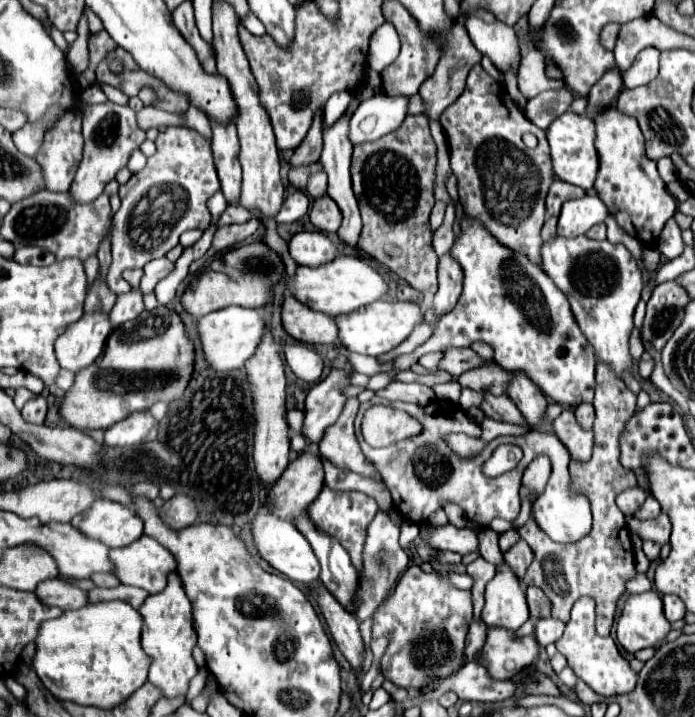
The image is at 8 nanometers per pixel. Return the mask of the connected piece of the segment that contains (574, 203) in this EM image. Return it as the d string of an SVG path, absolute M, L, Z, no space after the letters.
M582 196L564 202L558 216L558 234L560 236L580 236L586 234L594 224L604 222L608 216L604 202L598 196Z

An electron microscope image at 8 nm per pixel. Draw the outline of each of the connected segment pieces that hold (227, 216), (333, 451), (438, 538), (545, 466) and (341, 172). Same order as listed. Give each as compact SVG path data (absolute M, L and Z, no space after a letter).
M228 206L224 212L222 212L222 216L216 220L216 228L218 226L228 226L228 224L242 224L242 222L246 222L248 218L252 218L252 214L244 208L244 206Z
M358 398L346 400L346 406L340 418L336 420L336 424L332 424L326 430L320 442L320 456L324 456L328 462L332 462L340 470L356 472L362 476L372 476L374 466L362 454L360 444L354 434L354 418L356 418L358 406L360 406Z
M452 524L434 528L428 534L428 544L436 550L450 550L458 554L468 554L472 550L478 550L478 536L470 528L456 528Z
M536 456L528 464L528 468L524 470L522 484L526 486L529 493L521 503L520 516L514 522L516 528L520 528L528 520L528 512L531 512L532 502L542 494L542 490L546 486L546 480L550 476L550 470L552 470L552 462L548 462L548 458L544 458L544 456Z
M348 112L342 114L342 118L326 130L324 134L324 150L322 150L322 156L320 156L320 164L324 168L324 172L328 174L328 196L332 196L332 200L340 206L342 210L342 216L344 216L344 222L338 230L338 236L350 244L350 246L356 246L358 242L358 236L360 236L360 228L362 228L362 220L360 220L360 210L358 210L358 200L354 196L354 190L352 190L352 180L350 180L350 160L352 160L352 144L348 142Z

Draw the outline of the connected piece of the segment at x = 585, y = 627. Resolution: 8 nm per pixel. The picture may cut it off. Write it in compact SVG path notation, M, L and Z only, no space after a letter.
M578 598L572 606L572 616L566 624L562 638L556 642L560 654L566 656L568 666L574 670L578 678L582 678L594 692L602 696L618 696L626 694L636 686L638 674L630 668L630 662L620 654L618 646L610 636L602 638L594 628L594 602L592 598Z

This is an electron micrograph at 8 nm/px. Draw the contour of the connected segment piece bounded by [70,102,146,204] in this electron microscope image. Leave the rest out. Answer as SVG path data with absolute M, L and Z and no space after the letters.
M108 102L108 104L84 108L82 136L84 136L84 158L70 186L70 196L78 204L88 204L94 202L104 192L104 186L110 180L114 180L122 168L126 168L132 152L140 148L140 144L146 140L146 132L138 128L134 110L130 110L128 106L118 106Z

